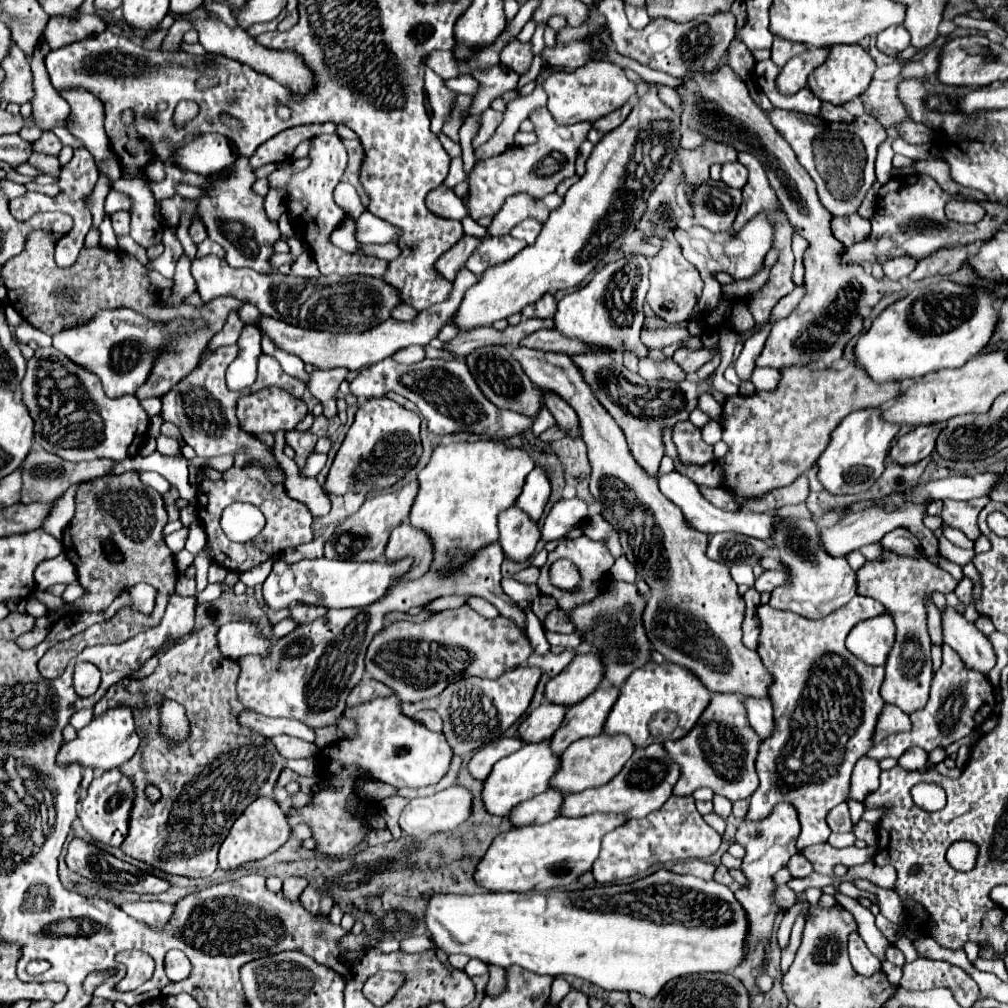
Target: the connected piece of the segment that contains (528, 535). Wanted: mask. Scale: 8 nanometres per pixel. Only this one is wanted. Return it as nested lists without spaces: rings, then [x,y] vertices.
[[[511,506],[501,512],[499,518],[499,544],[503,546],[505,556],[515,562],[525,562],[531,558],[537,542],[541,538],[541,530],[537,522],[533,522],[519,506]]]

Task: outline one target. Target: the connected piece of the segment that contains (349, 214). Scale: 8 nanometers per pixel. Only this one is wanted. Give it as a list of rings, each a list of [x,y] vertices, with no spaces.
[[[339,182],[333,196],[335,196],[337,206],[345,212],[345,218],[355,220],[355,218],[359,218],[363,214],[363,204],[361,204],[361,200],[359,200],[359,196],[357,196],[357,192],[355,192],[355,188],[351,184]]]

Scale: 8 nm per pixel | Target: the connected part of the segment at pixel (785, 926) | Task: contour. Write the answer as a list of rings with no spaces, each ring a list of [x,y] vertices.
[[[802,898],[798,903],[790,907],[784,915],[776,933],[777,941],[781,950],[786,948],[788,945],[790,933],[798,914],[804,909],[809,909],[809,907],[810,904],[808,900],[806,898]]]

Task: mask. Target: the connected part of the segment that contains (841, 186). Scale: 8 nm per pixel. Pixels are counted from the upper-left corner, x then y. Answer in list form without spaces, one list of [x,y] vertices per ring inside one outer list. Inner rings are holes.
[[[771,110],[767,116],[771,118],[773,126],[781,132],[781,136],[789,142],[789,146],[797,154],[799,164],[809,172],[809,176],[817,184],[819,200],[833,216],[847,216],[847,214],[857,212],[867,190],[875,182],[875,173],[877,181],[882,185],[892,177],[892,160],[895,156],[892,144],[893,140],[897,140],[901,136],[895,132],[895,134],[889,134],[889,138],[887,138],[885,128],[869,114],[855,118],[852,124],[845,124],[845,122],[839,122],[839,124],[827,122],[825,124],[813,116],[787,112],[787,110]],[[877,146],[879,146],[878,153]],[[875,156],[877,156],[876,162]],[[815,162],[817,162],[817,166],[815,166]],[[831,192],[855,192],[855,195],[847,196],[847,200],[837,200]]]

